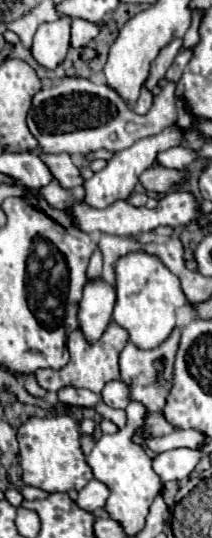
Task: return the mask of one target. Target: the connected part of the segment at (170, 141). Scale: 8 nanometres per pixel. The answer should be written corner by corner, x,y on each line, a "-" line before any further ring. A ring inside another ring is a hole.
169,126
161,134
155,134
155,136
149,136
149,138
141,138
141,140
133,142
133,146
117,152
111,160
107,160
107,166
103,170
93,174
93,178
89,178
85,182
85,198
83,198
83,202
87,206
93,206
93,208
107,208
107,206
111,206
117,200
127,200
131,196
131,192
135,190
143,170
147,170
155,162
155,156
159,152
167,150
167,148
179,146
181,138
183,138
183,130
177,128
177,126

